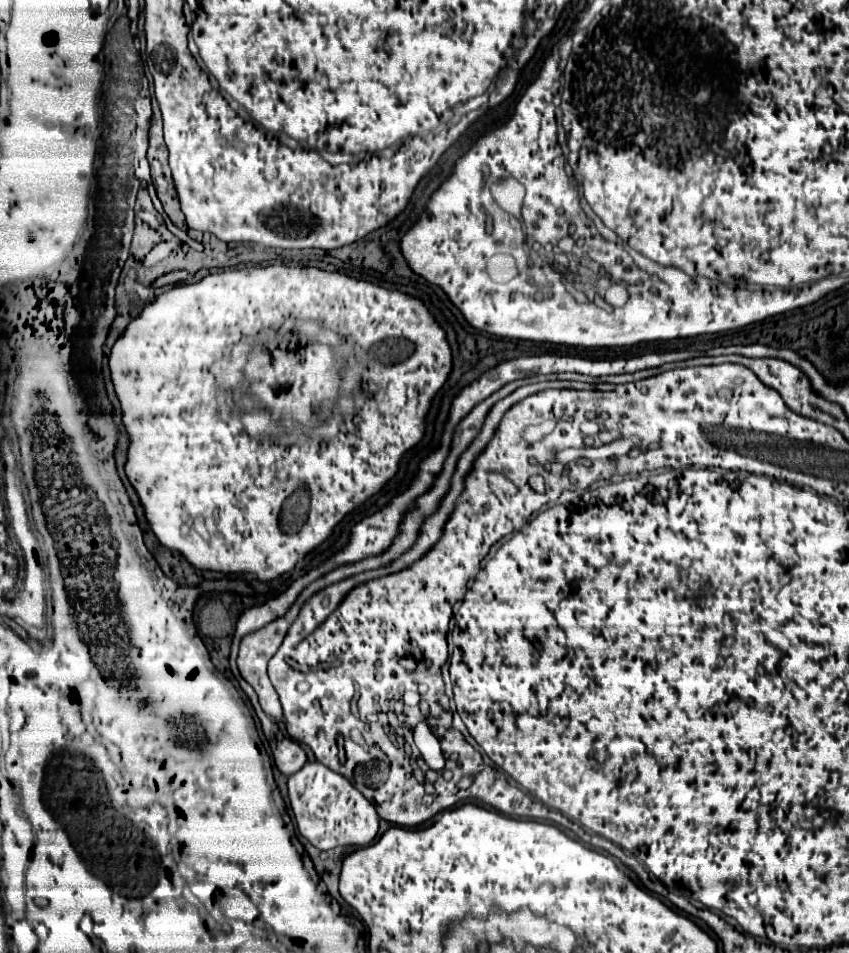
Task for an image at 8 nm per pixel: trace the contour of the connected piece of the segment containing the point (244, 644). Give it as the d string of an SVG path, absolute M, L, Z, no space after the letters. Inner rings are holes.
M299 594L297 600L293 602L293 606L287 610L285 616L281 616L281 618L269 622L267 626L263 626L263 628L247 634L247 636L241 640L241 648L239 648L239 656L237 656L237 666L239 666L241 676L253 686L253 690L255 690L257 696L259 696L259 704L261 704L263 712L269 714L273 720L281 720L283 714L281 714L279 696L277 696L277 692L275 692L275 688L273 688L273 684L271 684L271 680L269 680L269 676L267 676L267 662L269 662L269 658L277 652L277 648L281 646L281 642L283 642L283 638L285 638L285 632L287 632L289 624L297 618L297 612L299 612L299 606L301 606L301 604L303 604L303 602L301 602L301 594Z

